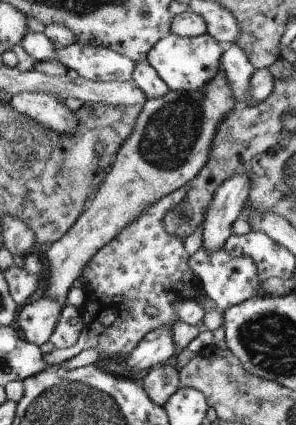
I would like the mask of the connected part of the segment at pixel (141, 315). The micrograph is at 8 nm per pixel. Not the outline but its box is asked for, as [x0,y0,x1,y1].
[41,187,216,365]

